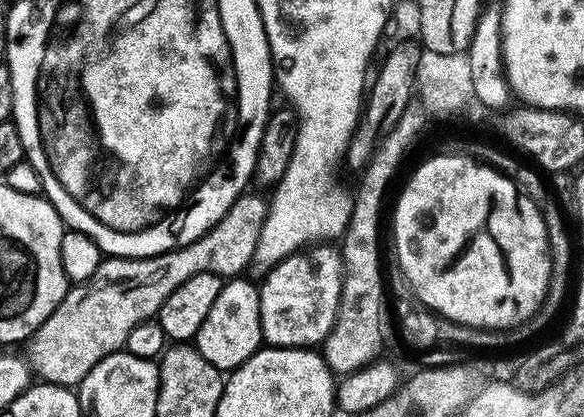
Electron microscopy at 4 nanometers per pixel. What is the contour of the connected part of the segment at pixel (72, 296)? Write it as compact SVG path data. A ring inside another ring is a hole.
M243 193L224 213L224 217L204 237L192 241L183 247L174 247L170 251L162 251L159 255L146 255L143 259L110 259L103 258L102 264L92 273L87 283L79 283L67 290L64 301L56 305L52 317L36 329L24 347L24 355L28 360L28 366L39 380L54 383L57 387L77 388L83 377L94 368L104 357L123 350L128 341L128 333L136 329L146 319L157 316L164 301L172 294L181 283L188 281L188 277L196 277L196 273L211 271L214 275L223 277L238 277L242 271L254 262L256 241L260 235L260 229L266 220L268 206L265 198L258 195Z

